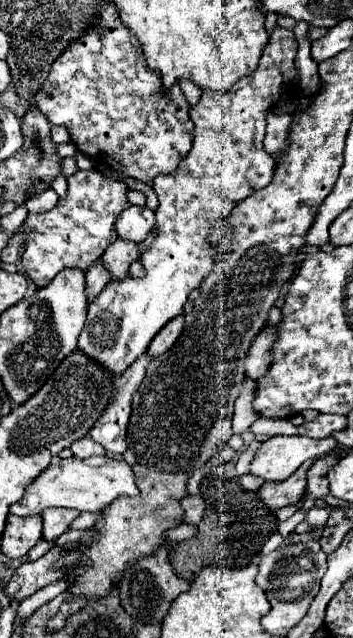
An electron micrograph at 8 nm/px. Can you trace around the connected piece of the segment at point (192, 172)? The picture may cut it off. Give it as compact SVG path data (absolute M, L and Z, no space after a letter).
M276 25L256 71L248 77L240 77L228 93L204 89L200 101L190 107L194 145L184 161L180 161L176 173L160 175L154 181L158 195L156 235L150 249L140 257L146 275L110 281L90 303L88 319L78 339L78 349L108 371L116 375L124 373L124 369L148 349L152 337L170 319L182 313L190 291L200 287L216 261L220 261L220 253L208 239L214 225L226 221L242 199L272 181L276 165L262 145L266 115L278 99L298 93L298 71L294 67L296 49L294 33Z

